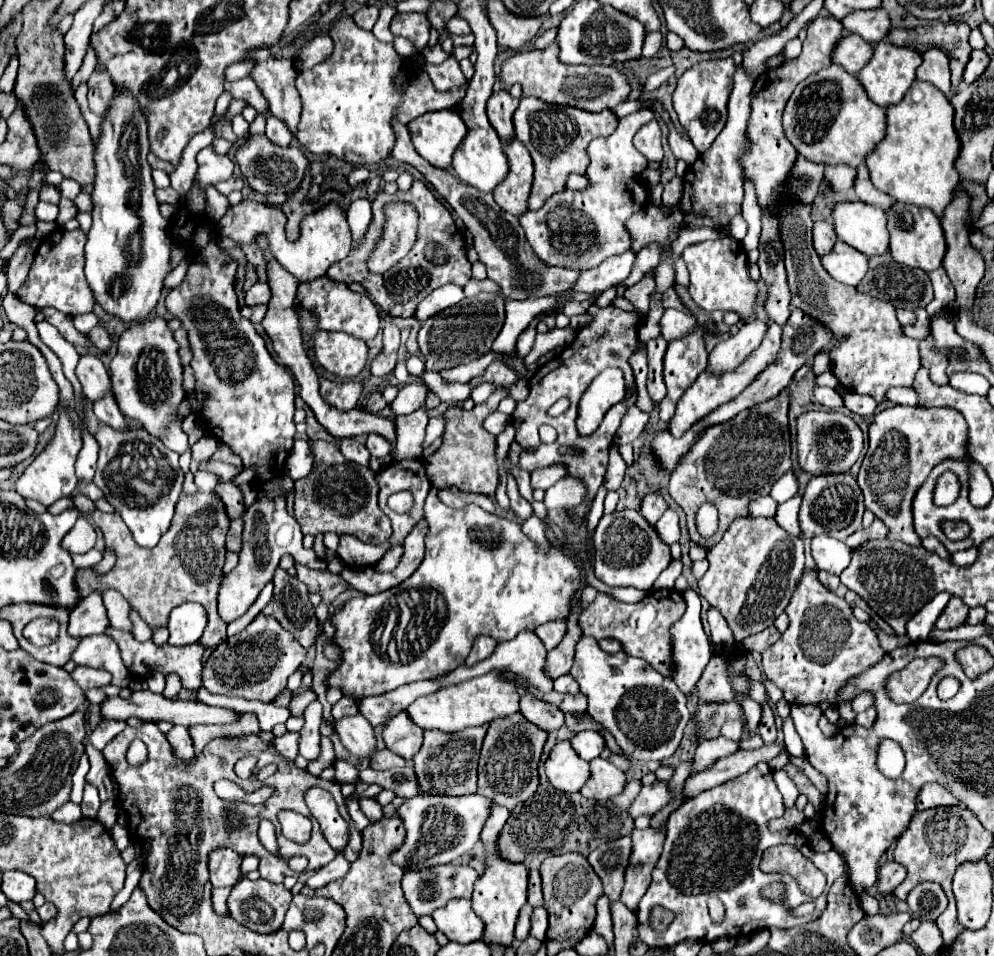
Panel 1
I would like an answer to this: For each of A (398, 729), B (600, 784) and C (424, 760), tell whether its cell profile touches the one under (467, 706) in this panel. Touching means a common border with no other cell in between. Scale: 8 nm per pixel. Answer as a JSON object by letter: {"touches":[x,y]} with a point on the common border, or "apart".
{"A":{"touches":[412,721]},"B":"apart","C":{"touches":[455,731]}}

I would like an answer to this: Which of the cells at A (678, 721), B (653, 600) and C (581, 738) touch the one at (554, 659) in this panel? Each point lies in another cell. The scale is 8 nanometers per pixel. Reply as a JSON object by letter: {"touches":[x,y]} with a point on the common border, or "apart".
{"A":{"touches":[574,653]},"B":{"touches":[578,621]},"C":"apart"}

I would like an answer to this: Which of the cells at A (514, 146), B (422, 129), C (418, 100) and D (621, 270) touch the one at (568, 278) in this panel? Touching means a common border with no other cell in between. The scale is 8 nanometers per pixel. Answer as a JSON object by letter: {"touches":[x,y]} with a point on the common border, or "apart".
{"A":{"touches":[502,207]},"B":{"touches":[419,154]},"C":{"touches":[394,132]},"D":{"touches":[577,280]}}

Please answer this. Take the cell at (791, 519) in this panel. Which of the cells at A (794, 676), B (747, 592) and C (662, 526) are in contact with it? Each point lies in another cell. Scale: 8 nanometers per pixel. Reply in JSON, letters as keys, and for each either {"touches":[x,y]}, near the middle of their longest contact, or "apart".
{"A":"apart","B":{"touches":[784,529]},"C":"apart"}

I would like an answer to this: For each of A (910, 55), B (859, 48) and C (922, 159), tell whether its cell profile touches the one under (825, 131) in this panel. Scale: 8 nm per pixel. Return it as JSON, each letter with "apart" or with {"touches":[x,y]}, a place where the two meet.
{"A":{"touches":[867,94]},"B":{"touches":[844,69]},"C":{"touches":[881,138]}}

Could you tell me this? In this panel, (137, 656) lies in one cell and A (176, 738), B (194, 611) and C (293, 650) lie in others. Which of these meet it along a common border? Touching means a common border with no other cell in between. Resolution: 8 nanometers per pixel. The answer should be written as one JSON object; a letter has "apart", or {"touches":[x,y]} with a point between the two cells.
{"A":"apart","B":{"touches":[182,645]},"C":{"touches":[200,675]}}

